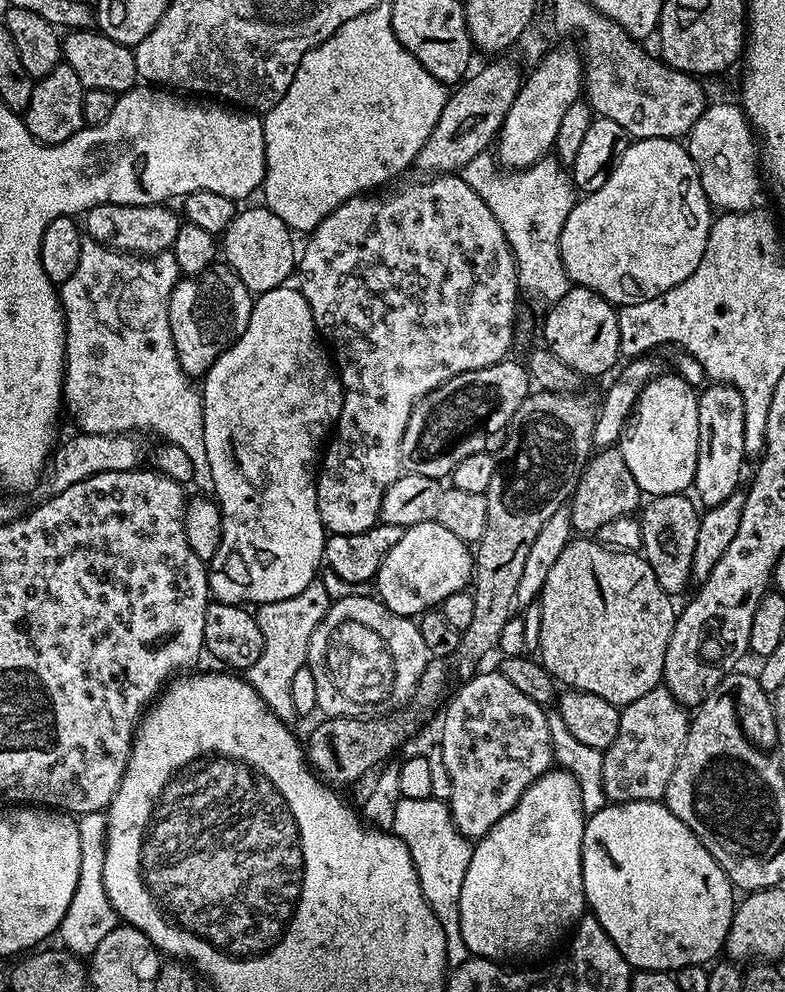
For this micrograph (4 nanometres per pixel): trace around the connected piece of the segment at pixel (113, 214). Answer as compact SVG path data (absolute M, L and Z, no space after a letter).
M117 202L114 204L99 204L97 207L88 209L85 213L84 228L87 235L105 244L117 251L123 251L128 254L137 254L143 256L156 255L160 252L169 251L176 243L178 234L182 225L179 215L176 215L168 209L167 205L137 205L127 202Z

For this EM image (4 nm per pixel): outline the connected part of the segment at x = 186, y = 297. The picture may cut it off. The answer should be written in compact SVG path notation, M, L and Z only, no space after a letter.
M209 266L196 275L185 275L177 280L170 294L170 334L178 354L178 362L185 376L203 377L229 346L246 330L254 303L253 293L227 266Z

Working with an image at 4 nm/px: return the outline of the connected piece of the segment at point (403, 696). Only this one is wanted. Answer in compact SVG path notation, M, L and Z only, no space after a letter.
M372 594L358 600L350 600L346 604L335 599L329 605L329 614L326 619L337 624L346 618L350 618L350 622L362 622L362 626L370 626L378 635L383 636L384 643L390 646L394 658L395 703L397 706L407 705L430 667L430 657L419 623L411 616L394 614L394 610L390 610Z

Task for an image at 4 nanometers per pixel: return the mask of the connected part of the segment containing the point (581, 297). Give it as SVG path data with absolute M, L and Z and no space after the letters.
M572 286L562 299L547 310L549 312L544 320L543 343L559 360L566 362L566 366L584 378L600 376L612 367L617 367L616 360L621 359L617 309L605 296L600 296L589 288Z

